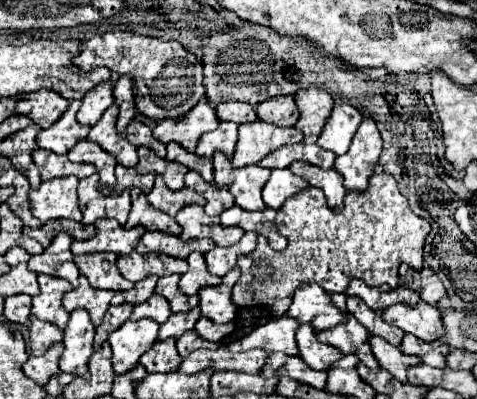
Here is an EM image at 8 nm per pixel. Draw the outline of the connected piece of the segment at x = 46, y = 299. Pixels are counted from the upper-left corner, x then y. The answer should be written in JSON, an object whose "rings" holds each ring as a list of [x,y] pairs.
{"rings":[[[40,274],[38,284],[40,284],[40,294],[34,296],[34,300],[32,300],[32,314],[36,318],[52,322],[64,330],[68,324],[68,312],[62,306],[62,296],[68,290],[72,290],[70,282],[66,282],[62,278]]]}

